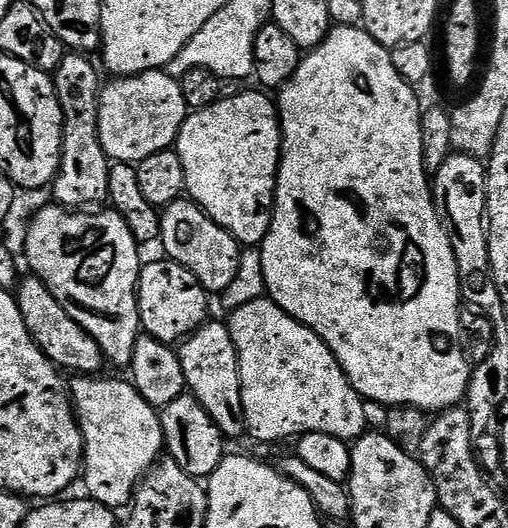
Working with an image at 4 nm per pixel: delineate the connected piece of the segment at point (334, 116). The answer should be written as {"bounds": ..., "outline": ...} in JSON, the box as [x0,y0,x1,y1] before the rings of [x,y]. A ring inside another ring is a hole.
{"bounds":[259,25,473,415],"outline":[[[336,25],[326,35],[326,39],[316,49],[305,52],[303,54],[298,71],[294,71],[294,75],[284,86],[278,90],[278,112],[280,114],[280,170],[276,176],[276,204],[272,206],[272,222],[270,223],[270,231],[266,235],[266,239],[259,246],[262,255],[262,271],[264,272],[264,288],[267,296],[271,297],[278,307],[282,307],[282,311],[286,311],[294,319],[298,319],[298,323],[302,323],[306,327],[314,330],[318,336],[326,343],[326,347],[330,347],[330,351],[338,359],[338,363],[342,367],[342,371],[350,379],[350,383],[354,387],[354,391],[359,397],[365,401],[376,401],[379,405],[387,405],[395,407],[398,405],[409,405],[415,409],[423,409],[429,415],[435,415],[445,409],[451,409],[459,406],[461,402],[467,398],[468,384],[472,378],[473,366],[468,360],[468,355],[462,340],[460,332],[460,310],[462,308],[462,298],[460,295],[460,280],[458,279],[458,263],[454,259],[454,247],[450,247],[450,239],[446,235],[446,231],[442,227],[442,223],[438,219],[438,211],[436,204],[432,201],[432,187],[430,184],[430,174],[424,169],[424,156],[422,155],[422,127],[420,126],[420,115],[422,112],[422,104],[416,98],[417,90],[413,86],[408,85],[402,79],[402,75],[398,75],[398,71],[394,71],[394,63],[392,62],[392,54],[385,46],[379,45],[372,36],[362,27],[355,25]]]}

